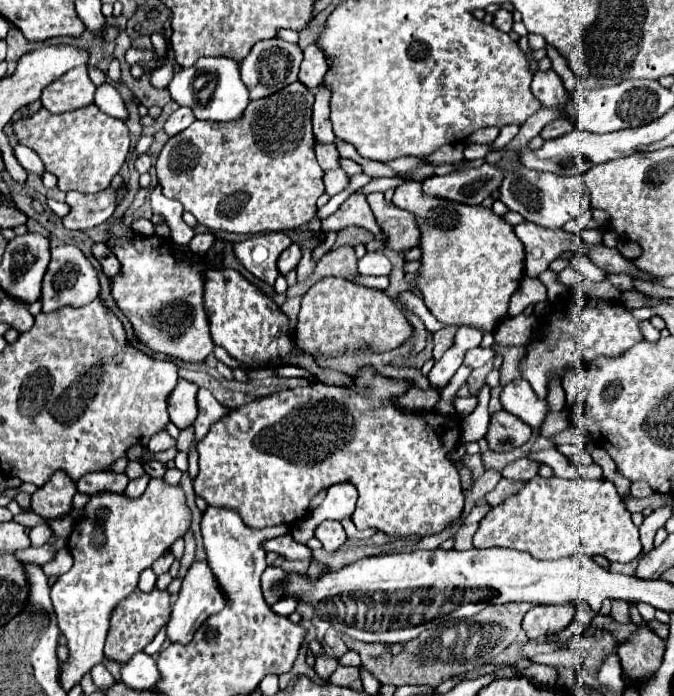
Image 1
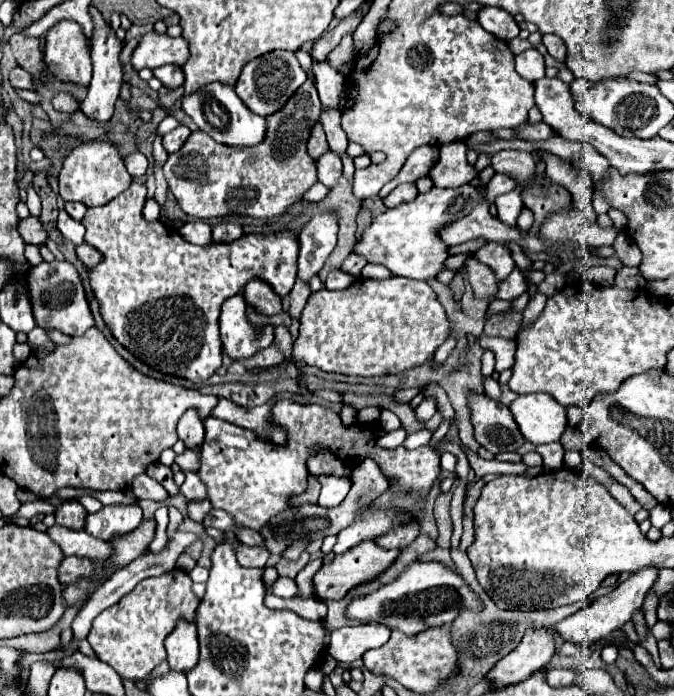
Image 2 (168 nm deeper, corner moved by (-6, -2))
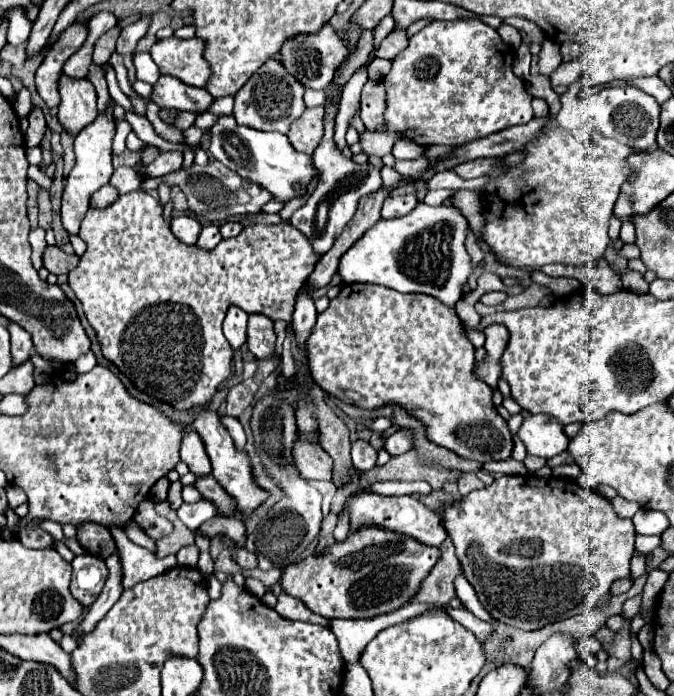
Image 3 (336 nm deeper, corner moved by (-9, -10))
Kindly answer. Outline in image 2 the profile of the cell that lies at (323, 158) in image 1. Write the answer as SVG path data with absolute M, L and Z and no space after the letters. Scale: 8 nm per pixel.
M316 123L316 127L312 129L310 141L308 141L308 155L312 159L318 159L320 155L324 155L328 151L328 141L326 141L326 133L322 129L322 123Z

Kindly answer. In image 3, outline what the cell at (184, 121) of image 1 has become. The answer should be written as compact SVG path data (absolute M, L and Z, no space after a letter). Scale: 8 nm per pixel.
M165 151L159 157L155 157L153 163L143 165L137 169L137 175L141 173L143 177L163 177L173 171L179 171L183 163L183 153L181 151Z

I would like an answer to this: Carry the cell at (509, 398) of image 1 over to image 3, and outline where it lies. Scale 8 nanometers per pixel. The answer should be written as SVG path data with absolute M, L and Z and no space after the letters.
M529 415L519 429L519 437L523 439L529 455L543 459L561 455L569 443L569 437L563 433L563 425L547 419L547 415Z

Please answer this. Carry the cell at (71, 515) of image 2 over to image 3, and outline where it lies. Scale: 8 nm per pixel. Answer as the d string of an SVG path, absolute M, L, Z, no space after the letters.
M83 523L83 527L79 527L77 531L77 541L87 553L99 559L107 559L111 553L115 553L115 541L109 529L99 527L95 523Z

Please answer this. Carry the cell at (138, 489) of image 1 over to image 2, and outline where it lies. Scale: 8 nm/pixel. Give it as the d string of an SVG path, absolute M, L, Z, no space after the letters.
M140 501L128 505L104 505L100 511L86 517L84 531L98 539L110 539L116 533L130 531L142 521Z

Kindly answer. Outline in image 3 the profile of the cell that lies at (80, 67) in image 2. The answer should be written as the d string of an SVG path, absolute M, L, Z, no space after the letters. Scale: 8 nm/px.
M61 75L59 79L59 123L69 135L79 135L83 127L97 119L97 93L91 81L87 79L71 79Z

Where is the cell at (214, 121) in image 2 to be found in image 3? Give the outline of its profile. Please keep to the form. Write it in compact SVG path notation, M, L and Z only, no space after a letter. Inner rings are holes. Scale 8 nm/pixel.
M231 115L219 119L219 123L211 129L211 155L221 161L225 167L235 171L247 181L257 183L259 187L267 189L275 201L289 203L291 199L305 197L309 191L309 183L313 181L315 169L311 165L311 157L299 153L291 147L287 135L279 133L261 133L251 131L249 127L239 127ZM299 185L299 187L295 187Z

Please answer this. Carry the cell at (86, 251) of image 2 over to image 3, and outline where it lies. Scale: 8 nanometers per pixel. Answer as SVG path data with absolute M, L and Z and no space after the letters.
M47 247L47 251L43 253L43 263L45 263L45 269L53 275L63 275L63 273L69 273L75 265L77 265L79 257L75 255L67 255L63 253L59 247Z

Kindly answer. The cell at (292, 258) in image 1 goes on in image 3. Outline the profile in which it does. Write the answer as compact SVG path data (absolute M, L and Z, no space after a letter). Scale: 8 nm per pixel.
M141 191L119 195L103 209L91 207L81 223L79 237L87 243L87 251L79 259L79 265L69 273L69 287L81 301L85 317L97 333L103 357L127 375L139 391L155 397L157 401L169 403L177 411L199 409L193 419L193 429L201 437L211 459L213 477L231 497L237 499L237 511L249 515L267 499L267 493L255 485L247 453L235 449L229 431L219 421L219 415L205 409L219 383L223 383L231 373L233 349L221 331L221 323L231 305L241 307L245 313L259 313L267 315L271 321L281 319L289 323L295 297L307 275L315 269L319 255L313 251L309 239L299 229L291 227L291 223L247 225L237 237L223 239L213 251L187 247L173 235L159 201Z

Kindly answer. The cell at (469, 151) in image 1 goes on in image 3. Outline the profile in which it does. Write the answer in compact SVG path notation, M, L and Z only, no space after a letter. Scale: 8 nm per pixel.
M441 171L441 173L435 173L435 175L425 183L425 187L427 187L429 191L433 191L433 189L463 189L461 183L463 183L463 181L461 181L453 171Z

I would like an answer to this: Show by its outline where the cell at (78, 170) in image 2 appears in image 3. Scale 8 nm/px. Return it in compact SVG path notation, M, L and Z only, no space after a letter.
M103 185L95 197L91 197L91 205L97 205L97 207L107 207L109 203L113 203L119 195L115 193L115 189L111 185Z

